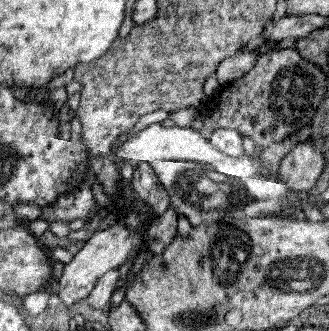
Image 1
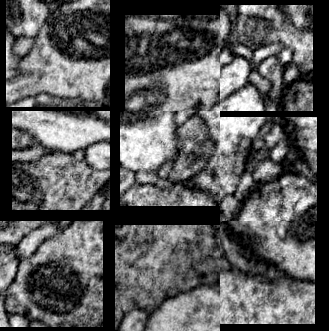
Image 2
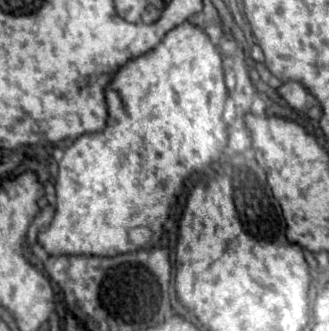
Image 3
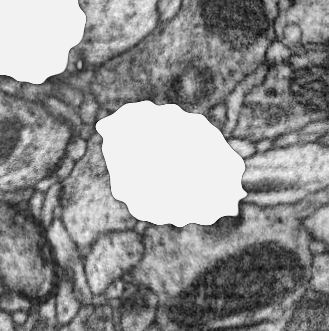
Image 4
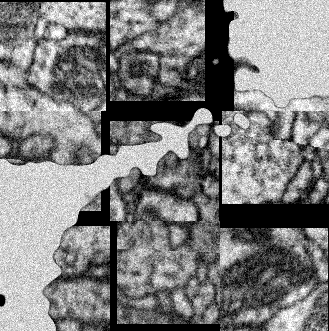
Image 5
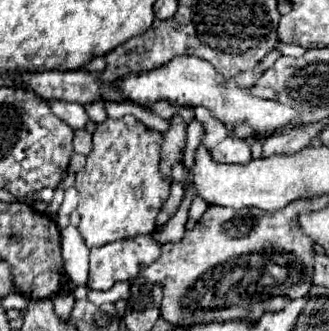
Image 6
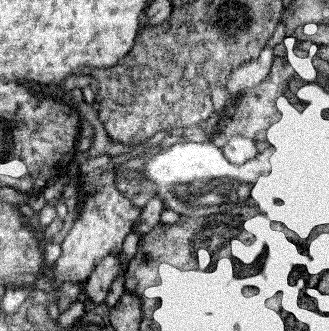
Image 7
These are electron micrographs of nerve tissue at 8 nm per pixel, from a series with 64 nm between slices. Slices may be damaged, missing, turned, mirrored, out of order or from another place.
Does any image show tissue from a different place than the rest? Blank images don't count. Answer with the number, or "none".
3

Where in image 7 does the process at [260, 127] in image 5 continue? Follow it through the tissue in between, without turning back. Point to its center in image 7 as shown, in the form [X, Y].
[105, 216]

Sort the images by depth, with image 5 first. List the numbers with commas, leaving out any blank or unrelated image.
5, 6, 4, 2, 7, 1

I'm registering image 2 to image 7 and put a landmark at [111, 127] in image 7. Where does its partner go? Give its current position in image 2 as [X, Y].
[219, 201]

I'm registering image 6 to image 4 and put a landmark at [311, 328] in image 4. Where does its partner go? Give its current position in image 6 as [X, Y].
[316, 327]

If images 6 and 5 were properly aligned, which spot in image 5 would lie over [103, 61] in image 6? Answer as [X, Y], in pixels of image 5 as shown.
[95, 276]

